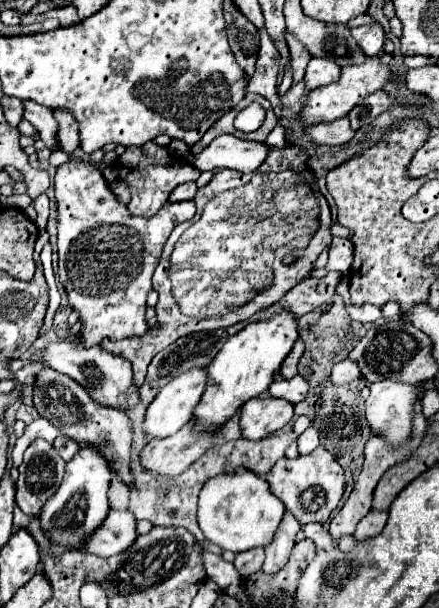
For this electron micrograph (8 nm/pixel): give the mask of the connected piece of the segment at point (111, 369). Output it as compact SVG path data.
M76 339L62 341L62 343L50 343L44 351L32 355L32 361L42 361L44 365L52 367L54 371L64 373L70 379L76 379L76 383L80 383L84 389L88 389L88 393L92 395L92 399L96 399L96 403L116 407L120 411L128 411L128 409L134 409L140 401L138 387L134 385L134 379L132 379L132 363L100 349L100 345L86 349Z

